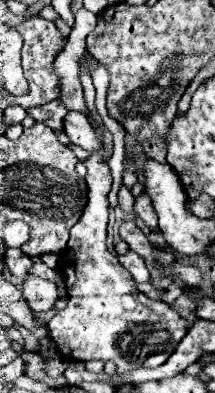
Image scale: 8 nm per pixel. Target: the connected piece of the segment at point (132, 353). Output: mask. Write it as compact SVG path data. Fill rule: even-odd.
M102 145L100 151L90 153L84 161L88 169L88 205L80 221L72 227L68 247L62 253L68 305L66 309L56 311L48 329L62 359L84 363L90 359L114 361L118 373L128 373L140 367L160 367L188 333L188 321L170 305L140 293L118 257L110 255L106 247L106 225L112 177L108 163L102 163L104 155L106 147Z

